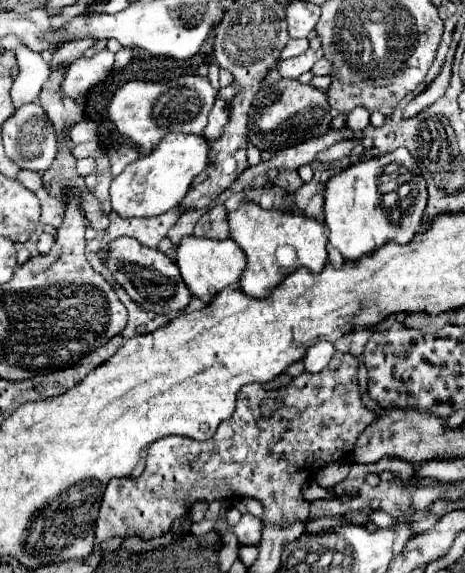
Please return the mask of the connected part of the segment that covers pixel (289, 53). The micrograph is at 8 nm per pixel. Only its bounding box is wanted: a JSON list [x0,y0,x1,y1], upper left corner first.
[272,39,308,69]

